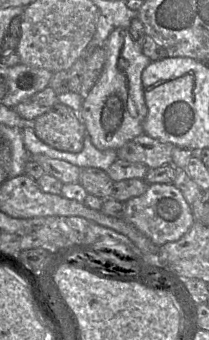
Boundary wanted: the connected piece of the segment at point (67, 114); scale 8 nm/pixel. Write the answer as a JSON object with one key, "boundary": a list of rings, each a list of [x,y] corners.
{"boundary":[[[56,103],[33,121],[36,136],[48,146],[64,152],[78,153],[84,145],[86,128],[78,112]]]}

